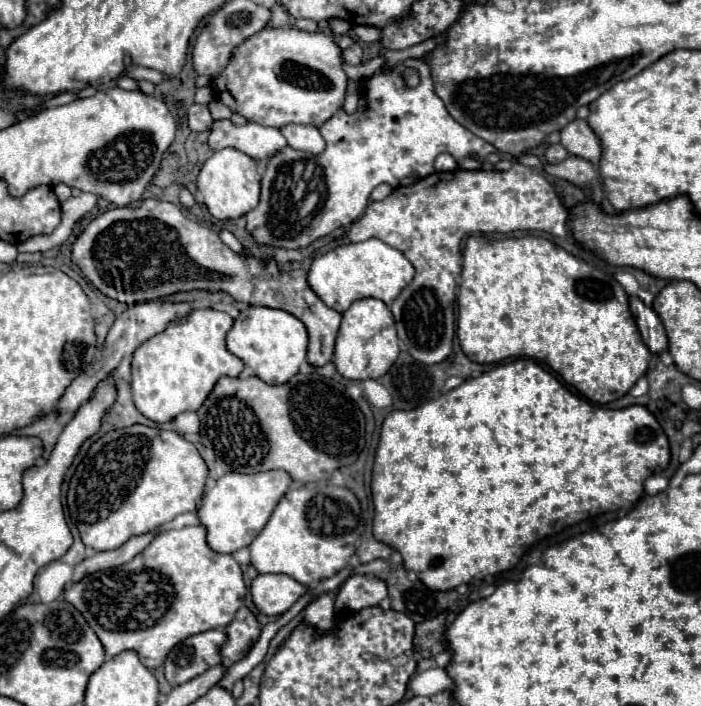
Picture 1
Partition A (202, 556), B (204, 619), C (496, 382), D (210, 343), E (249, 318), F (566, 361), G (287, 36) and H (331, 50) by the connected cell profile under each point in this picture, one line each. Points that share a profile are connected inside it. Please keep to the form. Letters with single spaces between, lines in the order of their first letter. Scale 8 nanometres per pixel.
A B
C
D
E
F
G H

